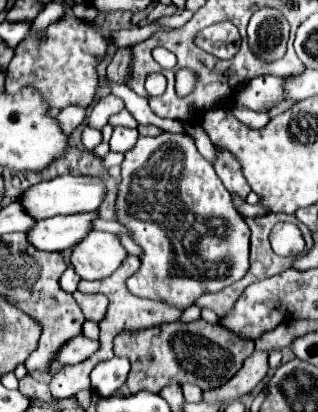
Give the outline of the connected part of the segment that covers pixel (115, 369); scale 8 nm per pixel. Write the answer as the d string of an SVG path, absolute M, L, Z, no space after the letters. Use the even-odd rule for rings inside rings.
M115 356L107 362L101 362L91 372L91 386L99 396L113 396L123 386L127 372L129 372L129 360Z

